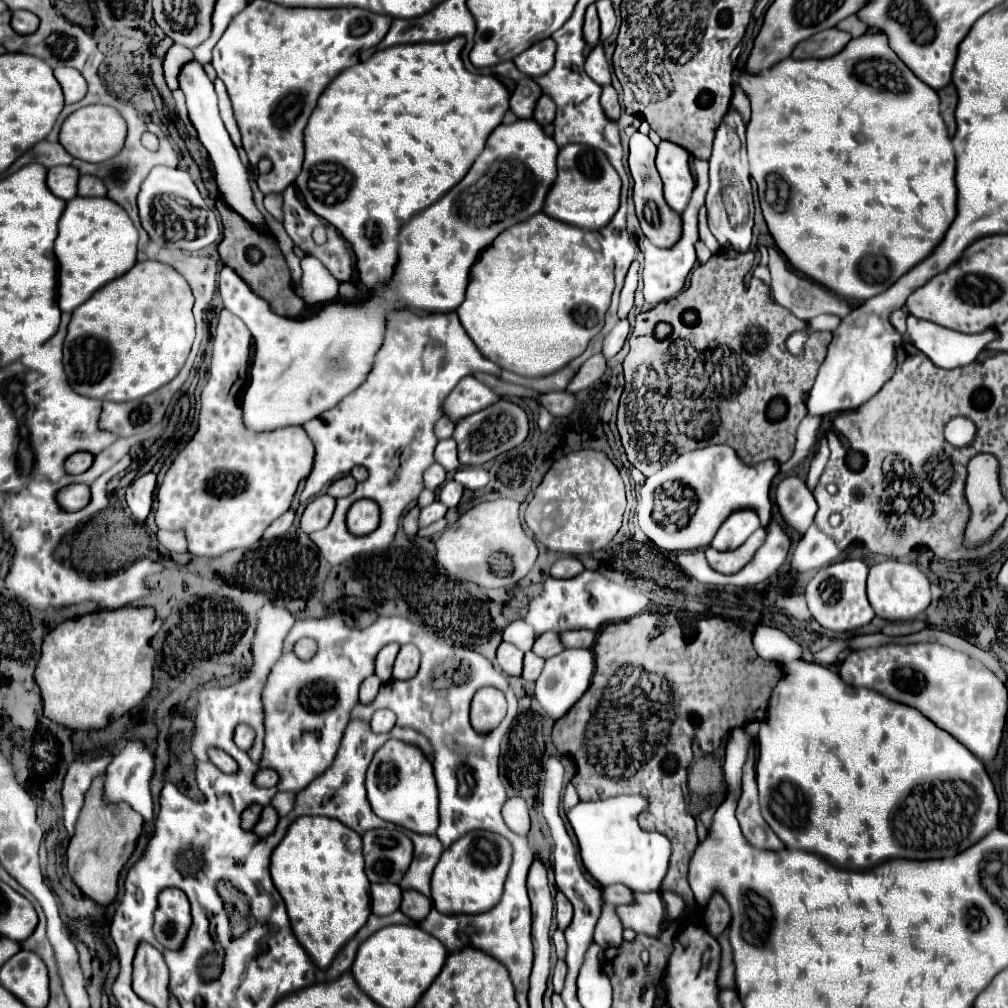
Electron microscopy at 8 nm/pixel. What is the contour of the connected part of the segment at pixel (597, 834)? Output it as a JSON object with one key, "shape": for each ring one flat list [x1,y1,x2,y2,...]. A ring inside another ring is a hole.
{"shape":[[615,796,607,800,577,802,567,820,577,836,579,852,583,852,583,864,587,872,599,884,625,884,633,892,659,890,659,884,667,872,671,844,663,834,651,832,651,848,641,850,641,826,637,814,643,812,645,800,641,796]]}

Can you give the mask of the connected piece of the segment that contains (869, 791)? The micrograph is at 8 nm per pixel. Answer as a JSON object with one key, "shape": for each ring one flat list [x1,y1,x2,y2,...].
{"shape":[[793,660,783,666,783,678,773,688,771,698,769,698,767,718,760,721,760,730,757,735,759,758,756,764,756,780,761,814,787,848,791,850,797,848,797,850,819,854,831,864,837,864,839,868,845,868,845,870,867,870,889,858,929,860,929,858,955,856,961,850,967,850,969,846,979,842,989,830,999,826,999,798,995,794,991,778,985,772,983,762,975,758,949,732,941,730,931,720,927,720,917,708,905,706,901,702,893,702,889,698,881,698,881,694,875,690,849,686,831,668,815,664,815,662,805,662,805,660]]}

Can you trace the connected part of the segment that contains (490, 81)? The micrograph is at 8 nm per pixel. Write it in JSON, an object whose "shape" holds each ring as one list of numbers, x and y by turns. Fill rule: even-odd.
{"shape":[[457,36,453,40,447,42,423,42,423,44,401,44,401,46,393,46,393,48,385,48,375,52,369,60,359,62,347,70,343,70,321,94,309,124,305,128,305,162,303,162,303,170,297,176,295,184,301,190,307,206,321,218,325,218,327,222,331,222,343,236,345,240,351,244,355,258,357,258,357,270,359,270,359,282,367,288,367,290,377,290,377,288,385,288,389,284,389,278,393,276,393,266,397,264,397,234,401,230,403,218,413,218,415,214,419,214,421,210,429,208,433,202,437,202,439,198,445,196,445,192,449,188,453,188,471,168,471,164,475,162,475,158,481,154,487,136,501,124,503,114,509,110,509,92,507,88,493,76,481,76,481,74,473,74,467,72,463,62,461,62,461,50,463,50,465,38],[345,170,349,174,325,174,327,172,339,172]]}

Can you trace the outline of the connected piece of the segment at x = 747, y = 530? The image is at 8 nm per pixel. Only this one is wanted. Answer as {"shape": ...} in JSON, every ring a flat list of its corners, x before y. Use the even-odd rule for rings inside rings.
{"shape":[[737,510,733,512,715,534,711,546,715,550,735,550,739,548,755,530,759,528,759,518,753,510]]}

